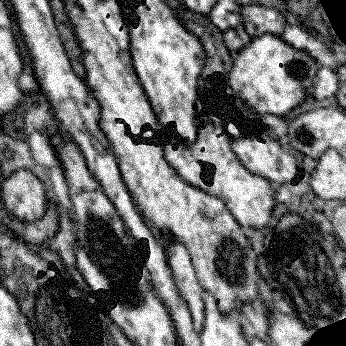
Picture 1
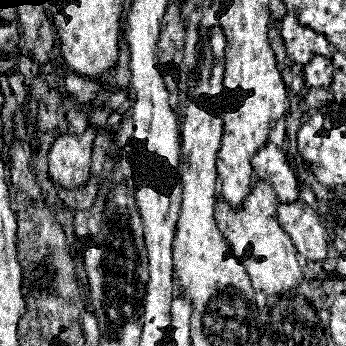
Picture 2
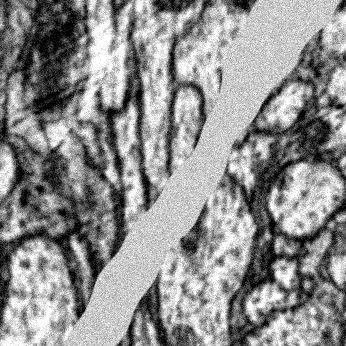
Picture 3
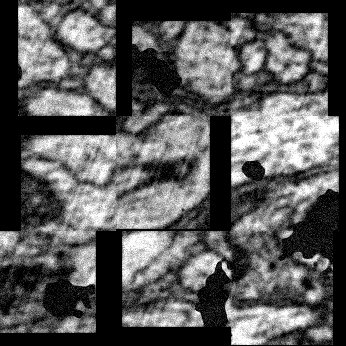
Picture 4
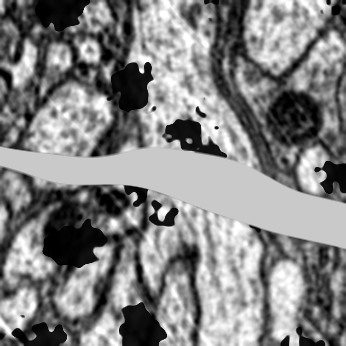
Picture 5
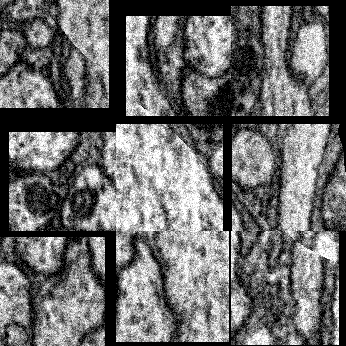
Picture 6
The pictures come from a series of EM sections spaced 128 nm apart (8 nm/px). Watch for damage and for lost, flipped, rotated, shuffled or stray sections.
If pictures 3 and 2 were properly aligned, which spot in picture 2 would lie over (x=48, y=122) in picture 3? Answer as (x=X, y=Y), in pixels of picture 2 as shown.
(x=124, y=227)

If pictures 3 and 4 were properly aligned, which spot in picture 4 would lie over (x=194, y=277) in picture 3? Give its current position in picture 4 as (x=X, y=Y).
(x=291, y=130)

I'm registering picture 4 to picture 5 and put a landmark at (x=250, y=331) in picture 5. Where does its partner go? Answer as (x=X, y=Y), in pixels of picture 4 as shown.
(x=42, y=246)

